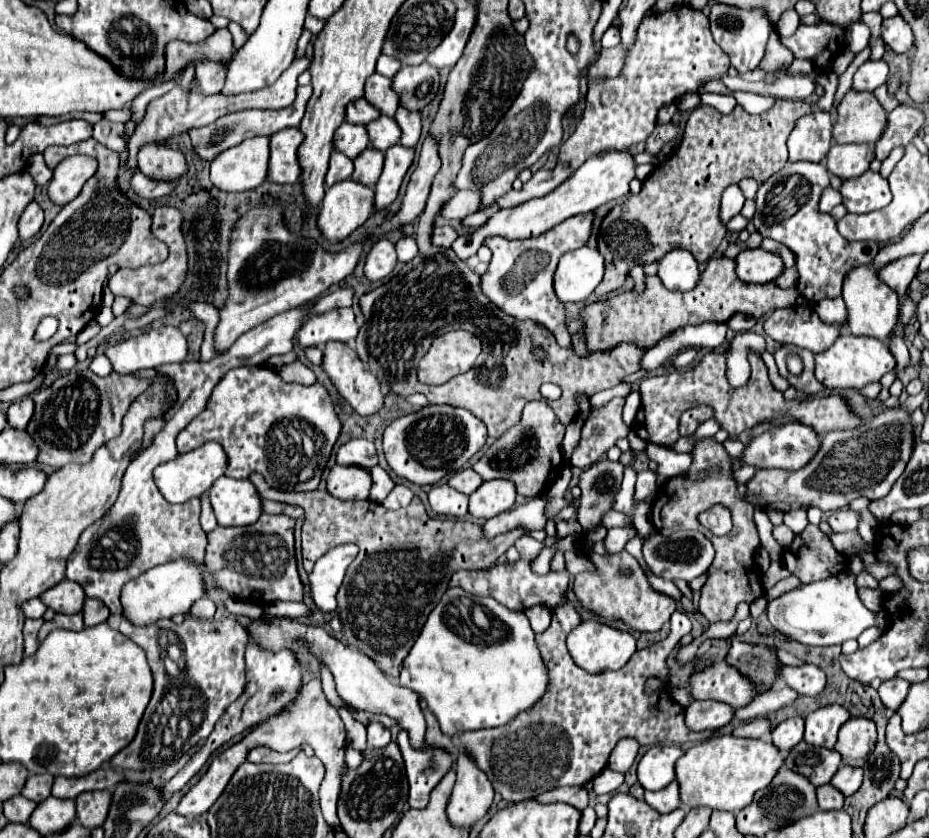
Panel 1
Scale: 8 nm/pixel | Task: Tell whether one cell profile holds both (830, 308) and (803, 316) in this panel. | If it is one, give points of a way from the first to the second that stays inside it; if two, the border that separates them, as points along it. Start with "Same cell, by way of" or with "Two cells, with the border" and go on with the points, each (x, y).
Two cells, with the border (813, 306), (815, 313), (821, 318), (821, 321), (823, 321), (823, 323), (829, 325), (842, 326), (844, 328)

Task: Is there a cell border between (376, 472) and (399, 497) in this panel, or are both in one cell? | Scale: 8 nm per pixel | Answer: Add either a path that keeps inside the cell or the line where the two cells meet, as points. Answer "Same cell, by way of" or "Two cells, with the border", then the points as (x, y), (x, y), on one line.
Two cells, with the border (382, 503), (387, 498), (387, 495), (389, 495), (389, 493), (391, 493), (391, 491), (395, 488), (396, 484)

